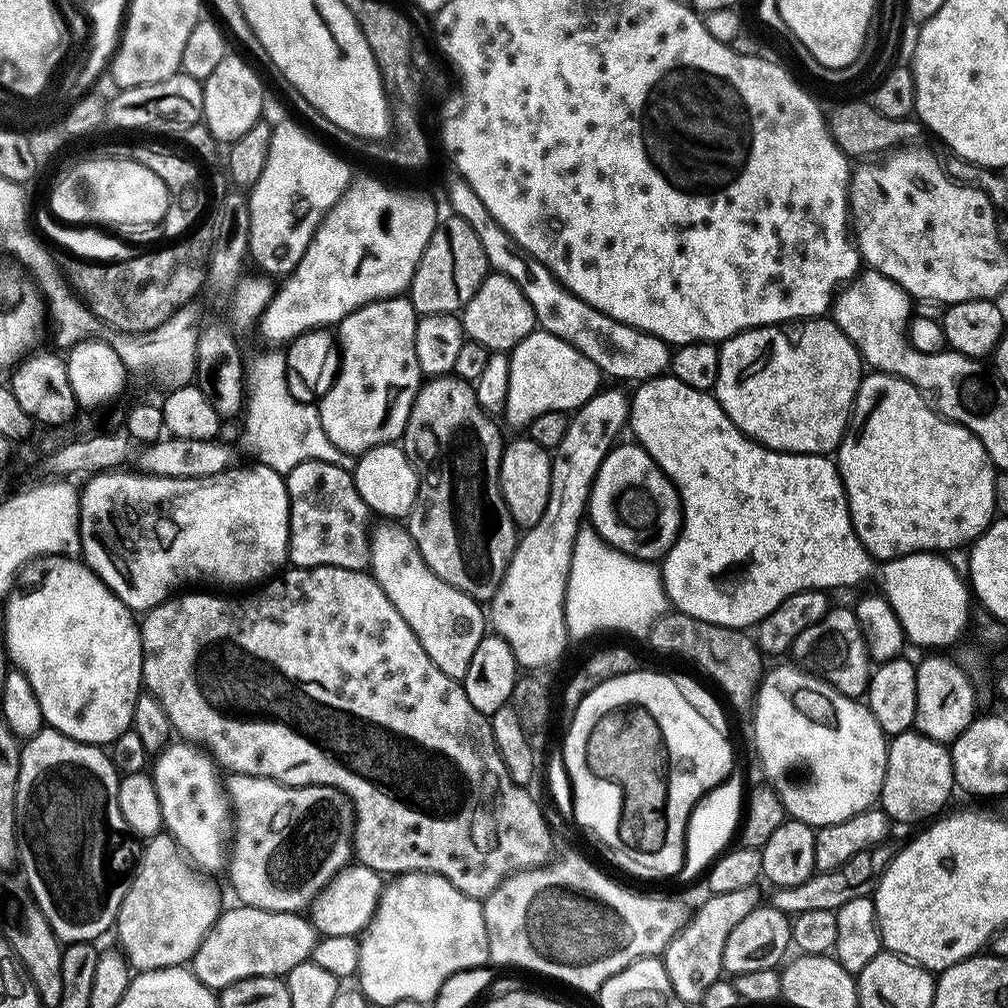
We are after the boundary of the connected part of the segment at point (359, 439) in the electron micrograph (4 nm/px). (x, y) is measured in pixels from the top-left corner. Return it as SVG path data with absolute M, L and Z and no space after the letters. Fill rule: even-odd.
M350 348L350 364L338 364L335 382L318 400L327 438L338 450L353 454L363 454L379 444L399 441L421 383L420 367L412 364L412 356L378 356L364 364L360 358L356 360L352 356Z

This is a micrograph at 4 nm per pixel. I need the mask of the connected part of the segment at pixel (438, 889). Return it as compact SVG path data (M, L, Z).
M406 872L389 879L384 885L376 913L359 937L359 942L358 988L373 1005L391 1006L406 998L431 1002L440 993L440 987L454 974L467 968L483 968L490 960L481 901L464 895L446 878L433 872Z

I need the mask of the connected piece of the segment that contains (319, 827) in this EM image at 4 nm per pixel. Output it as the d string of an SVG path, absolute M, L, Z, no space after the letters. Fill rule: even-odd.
M236 774L231 779L232 782L230 780L226 786L234 809L235 828L230 868L232 864L232 884L240 895L239 903L271 912L303 913L324 887L343 868L349 867L356 831L356 810L352 800L345 792L328 788L325 784L292 788L289 784L279 784L276 780L267 780L261 776Z

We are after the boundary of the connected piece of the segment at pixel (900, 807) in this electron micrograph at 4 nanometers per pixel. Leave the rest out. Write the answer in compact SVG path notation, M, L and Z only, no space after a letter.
M915 730L891 737L886 774L878 797L879 807L883 808L889 821L920 825L931 821L949 807L948 799L955 788L952 754L941 741L932 740Z

